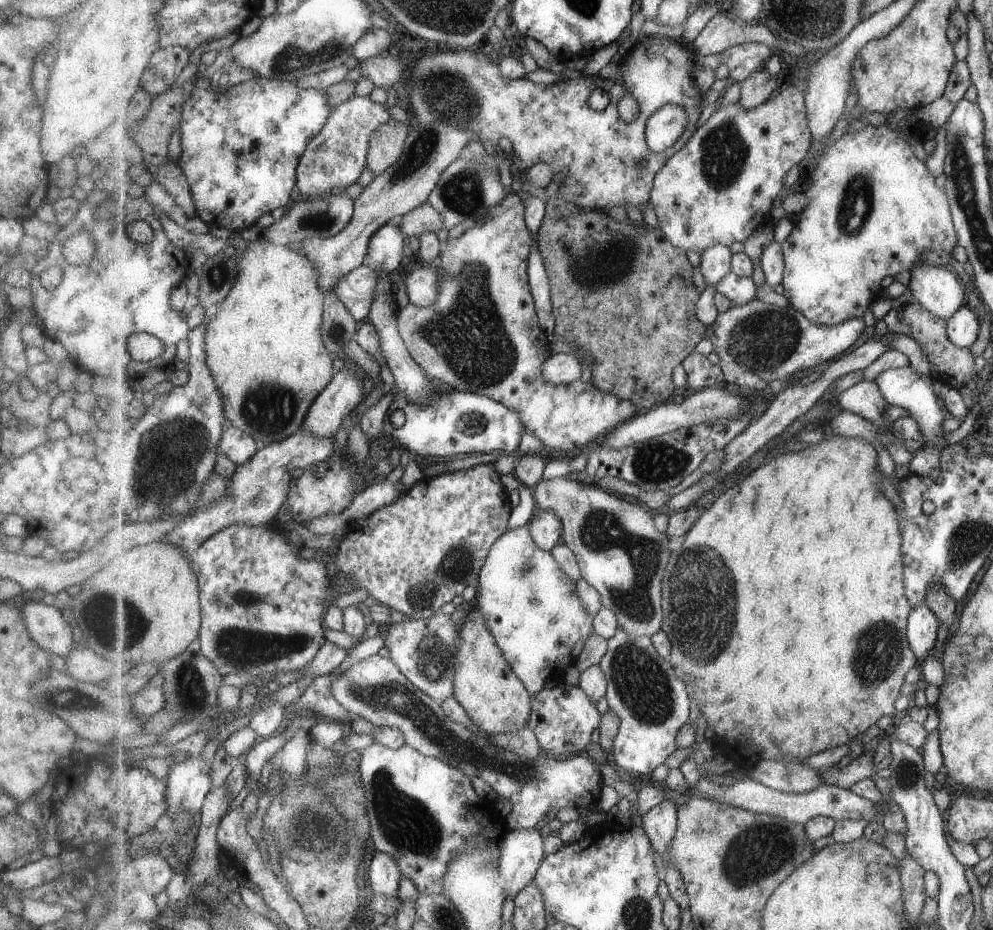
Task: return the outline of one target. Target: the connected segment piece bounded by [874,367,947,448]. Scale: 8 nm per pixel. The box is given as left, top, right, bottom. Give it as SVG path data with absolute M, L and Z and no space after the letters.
M897 367L883 371L879 378L874 381L879 385L888 404L900 406L908 410L911 417L920 424L922 433L926 438L926 442L922 446L923 448L939 444L939 442L945 440L947 436L945 436L945 430L943 430L943 420L947 419L947 416L945 416L945 410L941 406L941 399L933 390L933 382L936 380L933 380L930 372L925 377L915 374L909 367Z

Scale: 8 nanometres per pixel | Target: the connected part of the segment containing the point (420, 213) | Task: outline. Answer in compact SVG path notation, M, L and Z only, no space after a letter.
M429 202L408 212L399 222L401 230L409 236L439 232L444 226L444 216Z

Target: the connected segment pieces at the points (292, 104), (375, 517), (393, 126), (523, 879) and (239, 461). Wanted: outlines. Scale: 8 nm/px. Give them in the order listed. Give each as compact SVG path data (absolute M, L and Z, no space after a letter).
M257 77L241 84L235 84L230 89L220 92L220 89L212 85L210 79L196 80L191 96L184 102L182 123L180 124L182 155L177 163L188 178L198 210L198 216L209 227L226 228L235 233L236 231L245 230L245 228L251 228L263 214L270 214L270 212L281 208L281 206L285 208L289 204L289 200L291 200L293 190L295 190L296 174L300 165L300 158L305 149L308 148L309 141L323 130L323 127L330 119L330 114L329 97L326 91L304 89L297 86L294 82L289 83L288 81Z
M495 461L476 464L468 469L450 471L441 473L436 477L422 478L414 485L405 491L395 502L389 503L387 506L382 506L380 509L373 511L368 517L357 519L351 526L345 528L344 539L341 541L338 553L335 554L334 563L341 575L352 577L354 582L369 594L370 601L379 602L388 606L389 609L396 612L398 617L409 617L413 620L428 619L439 613L439 608L447 602L451 602L453 598L461 596L465 592L467 586L477 586L480 584L480 572L483 568L489 551L497 542L497 539L502 537L502 534L508 530L508 524L512 516L513 504L509 500L507 490L503 488L501 475L495 470Z
M390 118L382 124L370 138L368 166L377 175L384 173L402 157L405 143L410 133L408 123Z
M537 827L515 830L507 836L500 858L505 893L514 898L534 882L546 857L543 836Z
M235 426L225 430L218 447L218 452L227 456L237 466L245 464L260 449L258 442L250 434Z

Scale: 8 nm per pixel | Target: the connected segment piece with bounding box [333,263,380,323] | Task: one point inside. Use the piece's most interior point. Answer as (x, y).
(357, 290)

